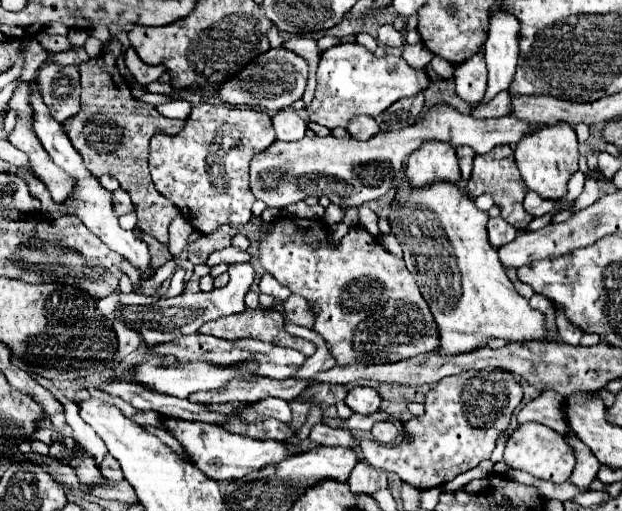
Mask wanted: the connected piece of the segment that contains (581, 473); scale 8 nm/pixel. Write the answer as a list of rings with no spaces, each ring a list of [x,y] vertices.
[[[570,429],[564,435],[564,439],[566,439],[566,443],[572,447],[572,451],[576,455],[576,467],[574,467],[572,475],[570,475],[570,483],[576,485],[580,491],[588,491],[590,483],[596,479],[600,463],[594,457],[594,453],[578,437],[574,437],[574,433]]]

